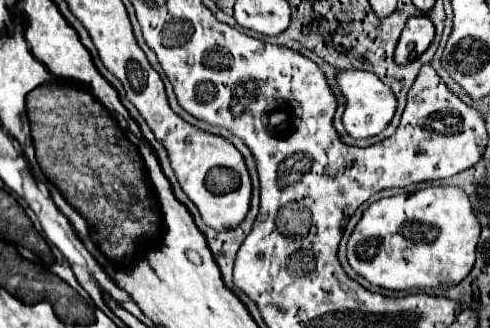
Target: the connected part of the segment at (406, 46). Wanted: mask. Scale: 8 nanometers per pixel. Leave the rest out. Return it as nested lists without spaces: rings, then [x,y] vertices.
[[[427,16],[409,18],[399,38],[399,44],[395,48],[395,64],[405,66],[411,60],[419,58],[433,42],[433,34],[435,34],[435,28]]]

